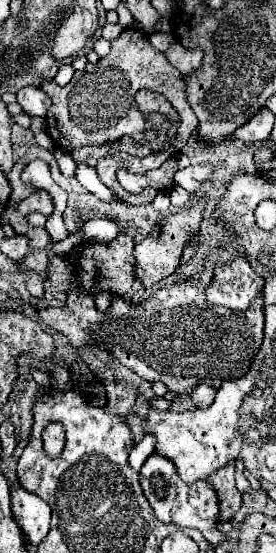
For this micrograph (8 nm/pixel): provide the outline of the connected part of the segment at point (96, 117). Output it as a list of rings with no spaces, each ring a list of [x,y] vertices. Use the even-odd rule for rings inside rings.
[[[125,28],[111,42],[111,52],[105,58],[101,58],[97,64],[87,64],[85,70],[75,72],[73,80],[67,86],[59,86],[55,80],[41,82],[41,90],[53,100],[45,116],[47,132],[53,138],[53,142],[67,152],[79,146],[101,146],[105,142],[115,142],[124,136],[135,138],[137,142],[150,147],[152,151],[158,151],[166,142],[171,122],[164,114],[145,115],[137,108],[135,92],[141,88],[151,88],[167,96],[179,112],[180,125],[175,142],[168,149],[156,152],[156,164],[161,166],[177,153],[177,148],[181,148],[187,142],[187,138],[198,127],[199,122],[191,104],[187,102],[183,76],[179,74],[177,68],[169,64],[169,60],[161,52],[157,52],[147,42],[147,34],[137,28]],[[146,128],[157,128],[159,130],[157,139],[145,140],[143,130]]]

